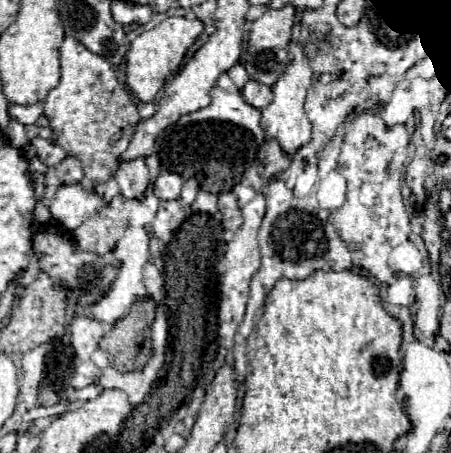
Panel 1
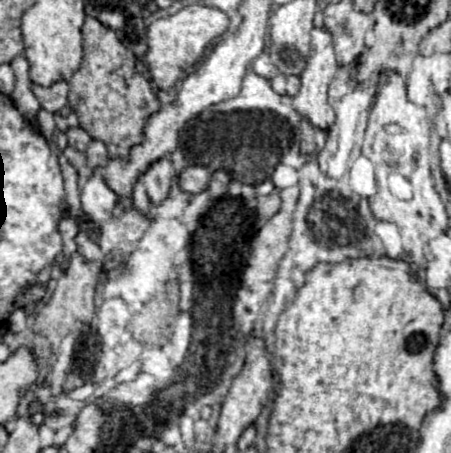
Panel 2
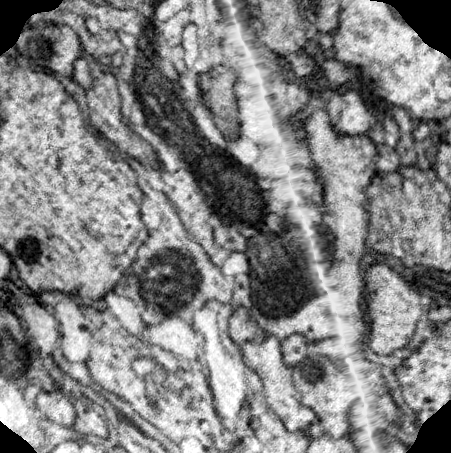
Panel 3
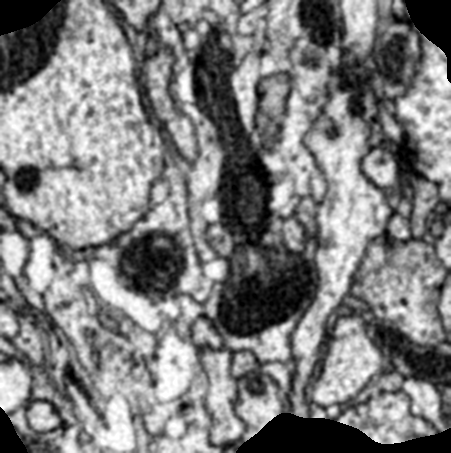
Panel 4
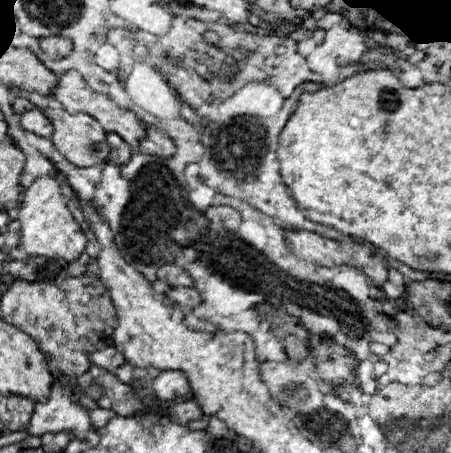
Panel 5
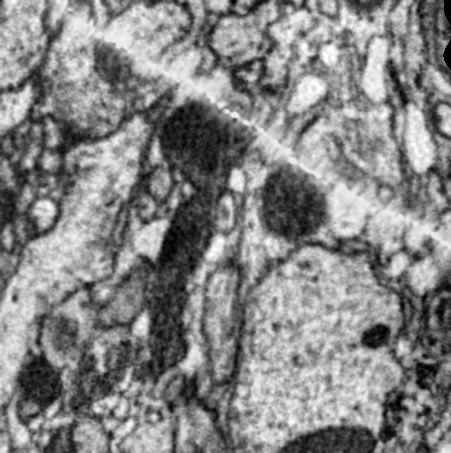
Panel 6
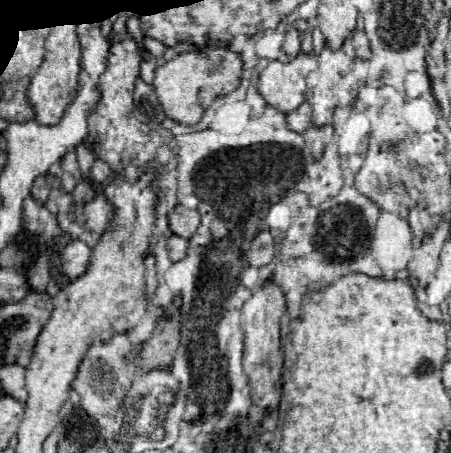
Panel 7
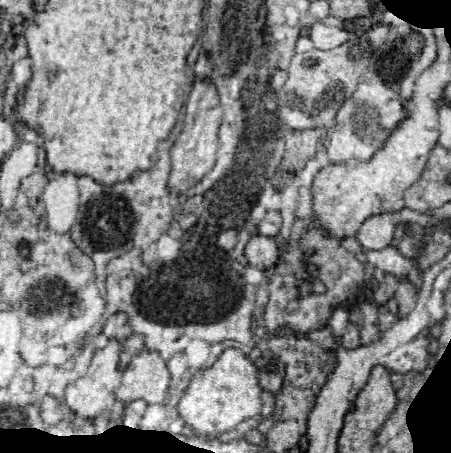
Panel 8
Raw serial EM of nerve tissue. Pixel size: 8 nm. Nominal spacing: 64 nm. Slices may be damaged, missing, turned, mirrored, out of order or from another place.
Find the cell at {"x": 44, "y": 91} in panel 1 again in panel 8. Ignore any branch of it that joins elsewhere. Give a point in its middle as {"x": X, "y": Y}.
{"x": 361, "y": 424}

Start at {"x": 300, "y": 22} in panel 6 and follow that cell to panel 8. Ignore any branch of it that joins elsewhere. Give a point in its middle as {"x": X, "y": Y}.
{"x": 87, "y": 396}

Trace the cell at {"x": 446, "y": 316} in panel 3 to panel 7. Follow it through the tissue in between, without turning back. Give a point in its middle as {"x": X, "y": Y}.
{"x": 154, "y": 47}

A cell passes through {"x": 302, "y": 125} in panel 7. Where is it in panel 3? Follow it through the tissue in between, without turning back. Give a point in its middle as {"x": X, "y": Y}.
{"x": 293, "y": 349}

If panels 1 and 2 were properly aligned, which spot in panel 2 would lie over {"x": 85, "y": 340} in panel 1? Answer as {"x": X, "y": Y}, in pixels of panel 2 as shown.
{"x": 112, "y": 325}

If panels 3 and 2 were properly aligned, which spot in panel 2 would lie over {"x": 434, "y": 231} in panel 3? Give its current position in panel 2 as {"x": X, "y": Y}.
{"x": 100, "y": 66}

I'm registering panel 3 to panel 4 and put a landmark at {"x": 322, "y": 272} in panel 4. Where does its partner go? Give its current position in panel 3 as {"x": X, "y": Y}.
{"x": 334, "y": 231}

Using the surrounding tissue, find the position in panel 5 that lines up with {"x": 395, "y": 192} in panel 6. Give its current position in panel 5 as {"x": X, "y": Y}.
{"x": 259, "y": 40}

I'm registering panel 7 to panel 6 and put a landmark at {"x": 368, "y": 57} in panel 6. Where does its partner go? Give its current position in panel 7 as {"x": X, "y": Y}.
{"x": 409, "y": 97}

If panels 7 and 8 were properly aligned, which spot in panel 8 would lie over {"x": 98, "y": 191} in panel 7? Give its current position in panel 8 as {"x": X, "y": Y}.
{"x": 343, "y": 296}

